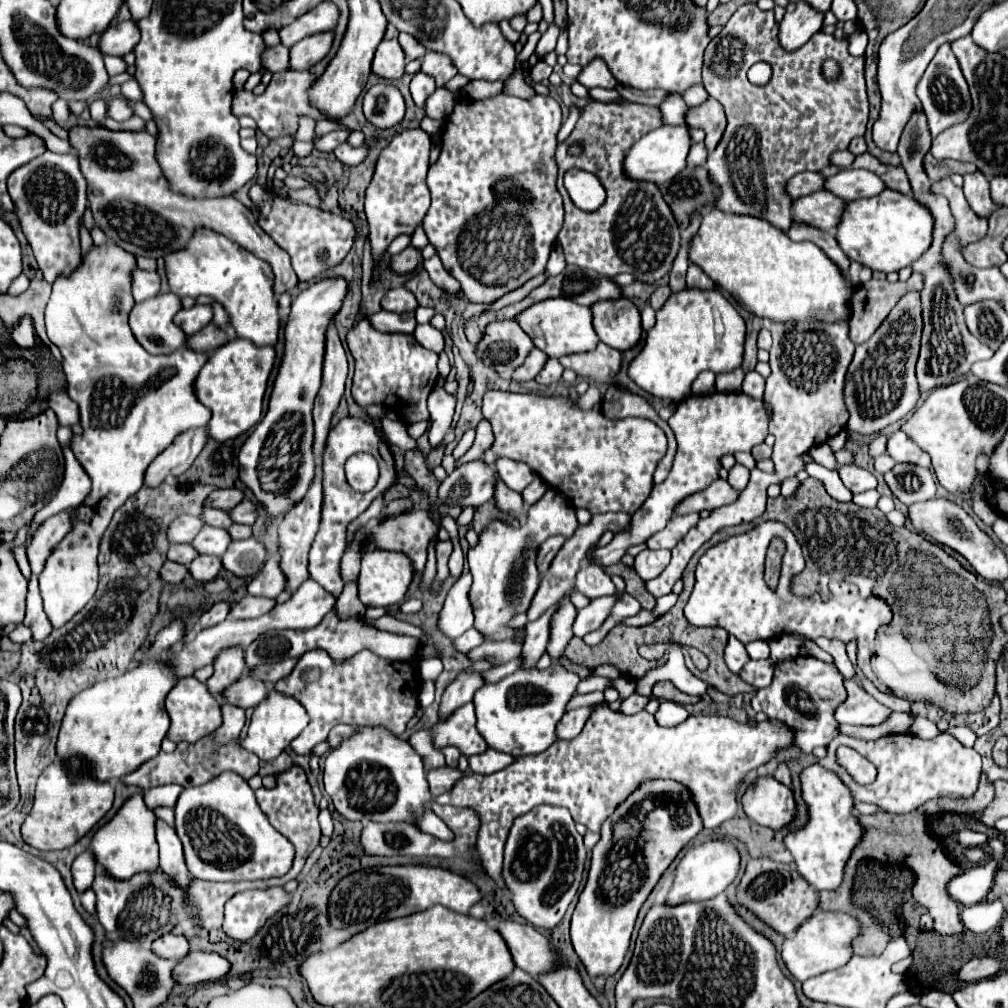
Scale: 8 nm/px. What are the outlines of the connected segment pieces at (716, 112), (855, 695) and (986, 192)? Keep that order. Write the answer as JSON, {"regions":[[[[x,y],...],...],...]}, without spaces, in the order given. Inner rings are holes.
{"regions":[[[[708,98],[704,104],[688,108],[686,124],[688,128],[702,128],[706,132],[704,144],[708,152],[712,152],[724,134],[724,126],[726,126],[724,108],[714,98]]],[[[846,680],[844,686],[848,690],[848,698],[844,704],[838,706],[834,714],[840,724],[878,726],[888,720],[892,710],[880,704],[876,698],[872,698],[856,680]]],[[[980,170],[964,174],[964,196],[970,208],[982,218],[988,218],[998,210],[998,204],[990,198],[990,184]]]]}

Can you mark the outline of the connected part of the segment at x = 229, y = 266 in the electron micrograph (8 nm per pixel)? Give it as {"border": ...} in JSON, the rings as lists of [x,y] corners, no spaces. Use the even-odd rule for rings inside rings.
{"border":[[[196,230],[192,242],[184,250],[164,256],[164,260],[170,290],[176,296],[198,298],[208,294],[228,310],[236,336],[248,338],[258,346],[274,346],[278,342],[280,314],[274,296],[274,274],[268,262],[212,230]]]}

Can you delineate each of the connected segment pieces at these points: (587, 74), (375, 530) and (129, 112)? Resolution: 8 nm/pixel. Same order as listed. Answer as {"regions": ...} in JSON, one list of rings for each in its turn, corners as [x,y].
{"regions":[[[[596,58],[596,62],[590,62],[588,66],[584,66],[582,74],[578,76],[578,82],[584,84],[586,88],[594,88],[594,86],[600,86],[600,88],[608,88],[608,90],[614,90],[616,88],[616,78],[612,76],[612,72],[608,70],[608,66],[604,62],[600,62]]],[[[414,508],[414,510],[406,510],[402,514],[394,514],[394,516],[386,516],[382,520],[376,520],[370,526],[360,526],[356,530],[356,534],[352,536],[352,540],[348,542],[348,548],[342,556],[342,564],[340,564],[340,574],[344,584],[352,582],[358,578],[360,572],[360,558],[366,552],[366,546],[370,550],[392,550],[392,552],[402,552],[410,558],[412,568],[416,572],[422,574],[424,564],[426,564],[426,554],[428,554],[428,544],[432,538],[438,536],[438,524],[434,520],[430,520],[430,508]]],[[[116,94],[108,102],[108,116],[114,118],[116,122],[124,122],[134,116],[134,110],[128,106],[128,98],[122,94]]]]}

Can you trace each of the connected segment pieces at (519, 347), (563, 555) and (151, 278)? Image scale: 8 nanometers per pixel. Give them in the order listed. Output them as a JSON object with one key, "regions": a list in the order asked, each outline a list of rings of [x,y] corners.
{"regions":[[[[508,320],[490,324],[480,346],[476,346],[476,352],[486,364],[492,364],[502,378],[510,378],[512,372],[524,364],[532,348],[532,338],[520,328],[518,322]]],[[[616,512],[616,514],[596,514],[596,516],[592,516],[592,522],[590,522],[590,524],[580,526],[580,530],[576,530],[576,534],[564,542],[564,546],[560,548],[560,552],[558,552],[556,558],[552,560],[548,572],[542,576],[538,590],[536,590],[534,598],[532,598],[532,604],[530,604],[530,608],[528,608],[528,622],[538,620],[550,606],[558,604],[562,596],[566,596],[566,594],[570,594],[570,592],[574,590],[574,576],[576,576],[576,572],[580,570],[582,560],[586,558],[588,548],[594,546],[594,542],[604,534],[604,530],[610,530],[610,532],[618,534],[618,532],[624,532],[624,530],[630,526],[630,522],[632,522],[632,514]]],[[[136,270],[132,274],[132,294],[136,302],[144,302],[148,298],[154,298],[160,294],[160,284],[162,278],[158,272],[148,272],[148,270]]]]}

